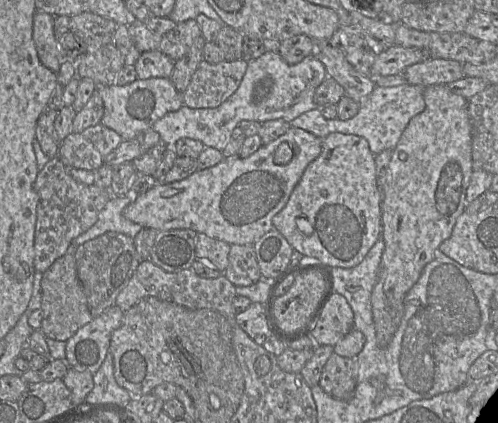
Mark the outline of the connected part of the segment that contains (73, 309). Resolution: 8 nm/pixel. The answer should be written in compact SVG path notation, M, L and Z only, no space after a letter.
M71 244L66 253L56 259L42 274L42 323L40 330L46 337L54 340L67 341L78 329L90 322L93 318L77 274L75 263L76 248Z

